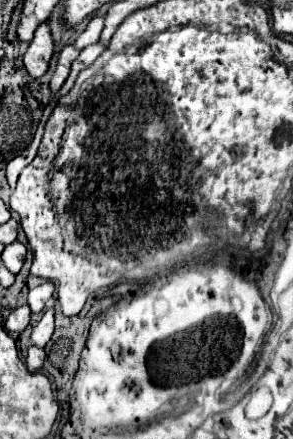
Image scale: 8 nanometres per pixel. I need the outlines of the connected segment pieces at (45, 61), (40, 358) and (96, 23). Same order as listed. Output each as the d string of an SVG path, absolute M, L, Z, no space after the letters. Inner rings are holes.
M41 23L35 29L35 35L29 43L27 53L23 55L23 67L29 73L29 77L39 79L47 71L51 55L53 55L53 39L51 39L47 23Z
M31 345L29 347L29 355L27 355L27 367L29 367L29 371L39 371L43 367L43 361L45 361L45 351L41 347Z
M93 17L93 19L89 21L87 29L85 29L77 39L75 39L75 43L73 43L73 45L75 45L77 49L85 49L87 45L97 43L101 29L103 29L103 17Z

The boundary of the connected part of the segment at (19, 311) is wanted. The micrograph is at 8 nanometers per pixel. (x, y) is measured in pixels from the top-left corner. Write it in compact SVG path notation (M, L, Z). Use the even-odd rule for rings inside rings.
M23 305L23 307L17 307L11 311L11 315L5 319L5 329L9 333L21 333L31 321L31 309L29 305Z

